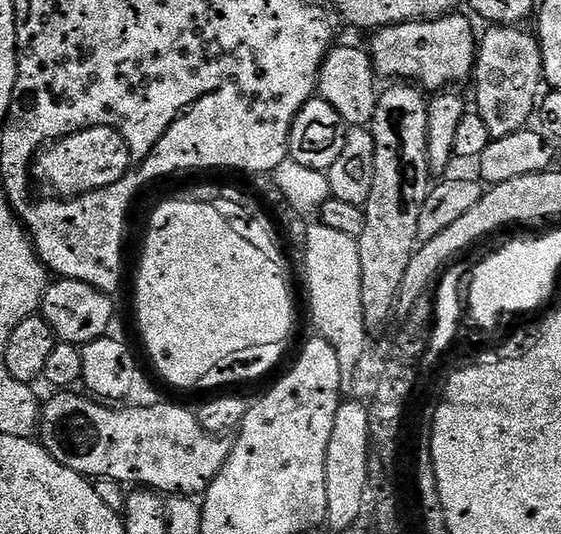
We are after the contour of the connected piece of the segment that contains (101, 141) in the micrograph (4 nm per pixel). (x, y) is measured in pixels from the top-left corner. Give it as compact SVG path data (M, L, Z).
M91 126L45 147L33 161L32 176L49 193L72 198L113 186L123 181L130 169L131 154L125 138L112 126Z

